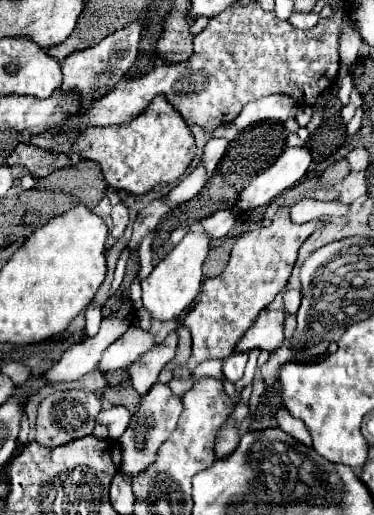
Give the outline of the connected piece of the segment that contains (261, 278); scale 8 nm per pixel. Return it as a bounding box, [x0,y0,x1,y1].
[174,201,324,379]

